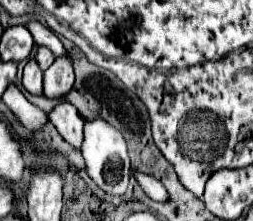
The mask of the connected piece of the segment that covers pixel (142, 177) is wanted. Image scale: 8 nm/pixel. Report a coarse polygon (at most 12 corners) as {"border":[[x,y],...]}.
{"border":[[135,173],[153,201],[169,201],[169,193],[153,175]]}

